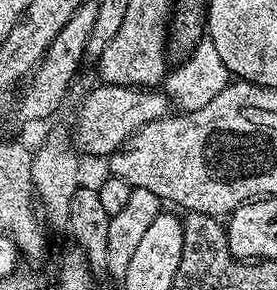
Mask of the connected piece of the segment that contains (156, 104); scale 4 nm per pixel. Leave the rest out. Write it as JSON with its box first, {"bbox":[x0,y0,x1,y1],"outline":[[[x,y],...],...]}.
{"bbox":[71,82,171,158],"outline":[[[104,82],[98,85],[98,88],[90,87],[80,97],[81,109],[77,112],[77,121],[71,124],[71,139],[78,153],[90,152],[93,156],[108,158],[124,140],[135,134],[135,130],[170,115],[171,101],[157,88],[132,88]]]}

